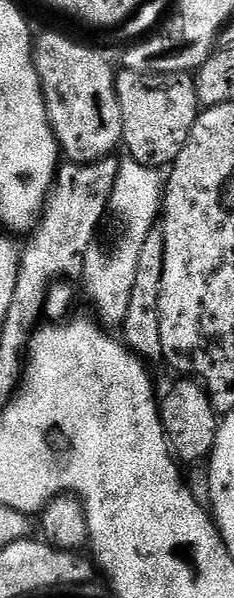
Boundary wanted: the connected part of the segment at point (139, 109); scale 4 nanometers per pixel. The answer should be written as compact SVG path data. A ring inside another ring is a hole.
M122 67L116 73L115 85L119 98L119 110L123 118L121 139L123 148L128 155L141 164L158 166L157 164L172 165L180 147L192 131L191 125L199 111L197 91L193 85L193 76L185 70L150 70L147 68Z

